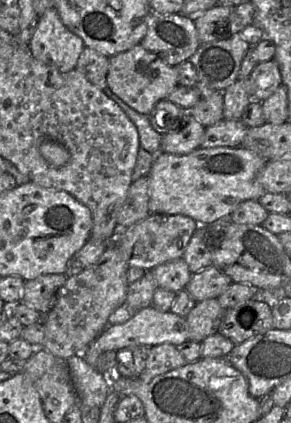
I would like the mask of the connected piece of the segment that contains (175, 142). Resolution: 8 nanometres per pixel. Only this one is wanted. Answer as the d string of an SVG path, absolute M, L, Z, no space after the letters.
M186 113L181 127L162 135L160 151L174 155L185 155L201 146L205 127Z

